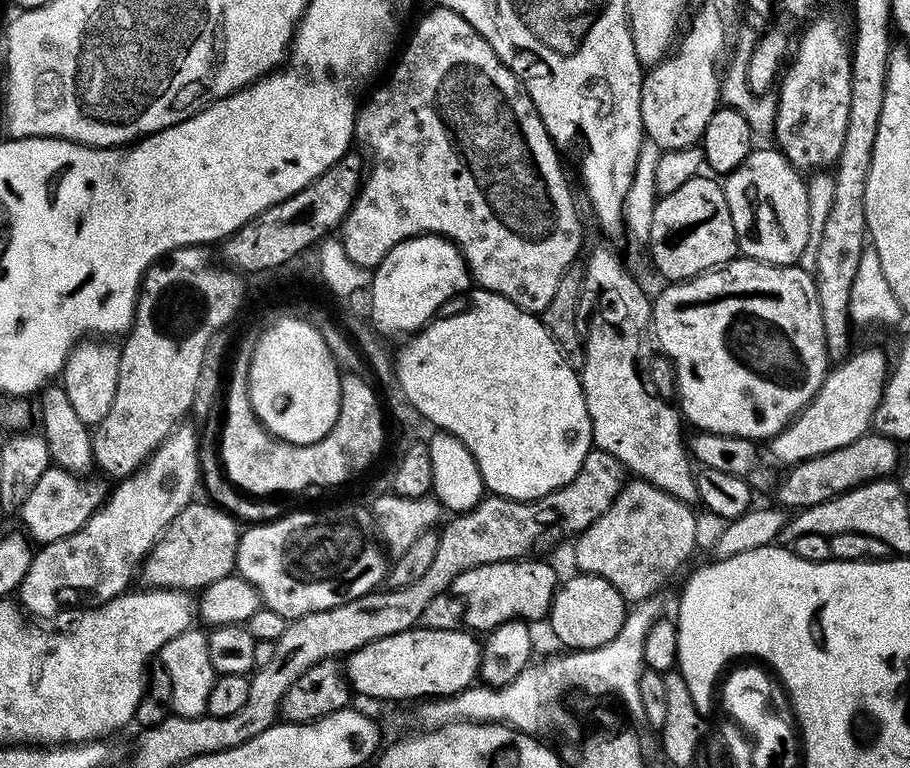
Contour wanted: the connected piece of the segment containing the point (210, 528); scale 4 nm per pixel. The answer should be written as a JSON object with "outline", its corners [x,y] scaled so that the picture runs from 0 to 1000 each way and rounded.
{"outline":[[[232,654],[220,655],[205,656],[159,725],[156,750],[163,766],[193,766],[211,773],[240,758],[240,753],[256,749],[265,694],[262,678]]]}

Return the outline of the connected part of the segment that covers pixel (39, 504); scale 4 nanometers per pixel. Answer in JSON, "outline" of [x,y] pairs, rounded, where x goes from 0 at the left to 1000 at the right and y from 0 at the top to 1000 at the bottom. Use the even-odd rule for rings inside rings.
{"outline":[[[63,607],[55,608],[46,622],[42,622],[37,638],[33,638],[33,648],[23,659],[20,676],[26,681],[25,691],[41,710],[48,710],[59,706],[62,702],[73,701],[81,695],[88,686],[105,668],[107,661],[116,650],[115,626],[97,625],[89,622],[80,615]]]}

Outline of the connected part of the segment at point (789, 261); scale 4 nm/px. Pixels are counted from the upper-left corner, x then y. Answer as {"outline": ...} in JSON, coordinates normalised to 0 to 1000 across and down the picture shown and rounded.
{"outline":[[[832,191],[807,223],[795,230],[793,243],[798,253],[798,268],[802,268],[802,285],[807,288],[810,324],[821,337],[836,339],[838,344],[870,346],[890,320],[889,241],[880,225],[852,191]]]}

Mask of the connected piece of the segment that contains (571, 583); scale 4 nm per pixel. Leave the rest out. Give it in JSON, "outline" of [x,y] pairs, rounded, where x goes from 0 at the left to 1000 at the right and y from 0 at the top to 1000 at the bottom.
{"outline":[[[632,747],[616,759],[607,776],[607,792],[600,803],[600,813],[607,816],[611,833],[624,846],[647,849],[651,844],[666,841],[684,820],[691,788],[660,750]]]}

